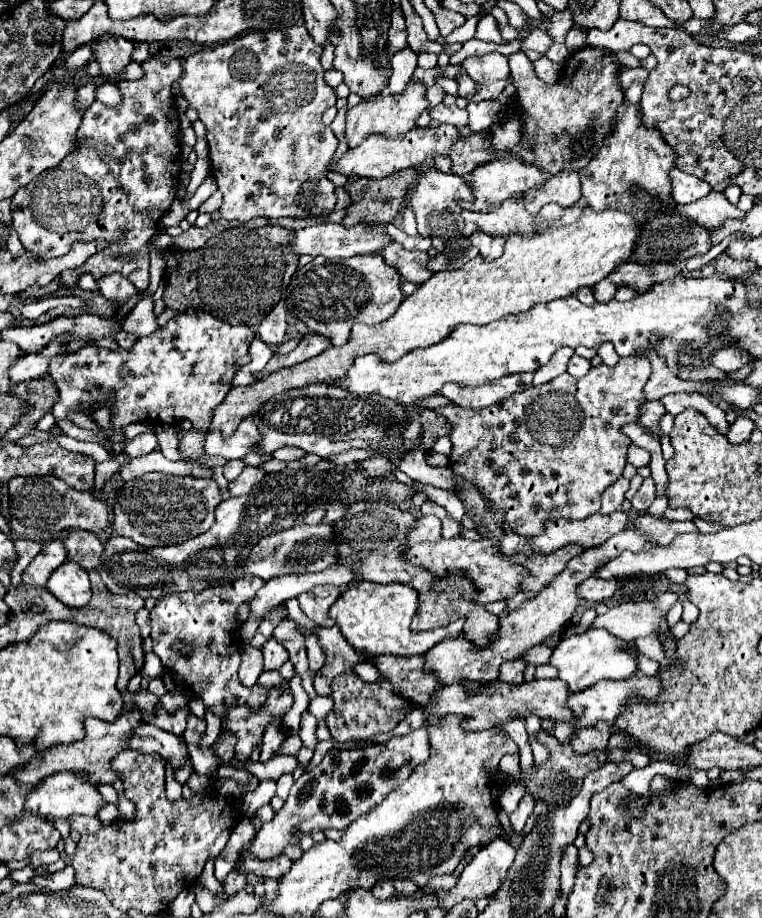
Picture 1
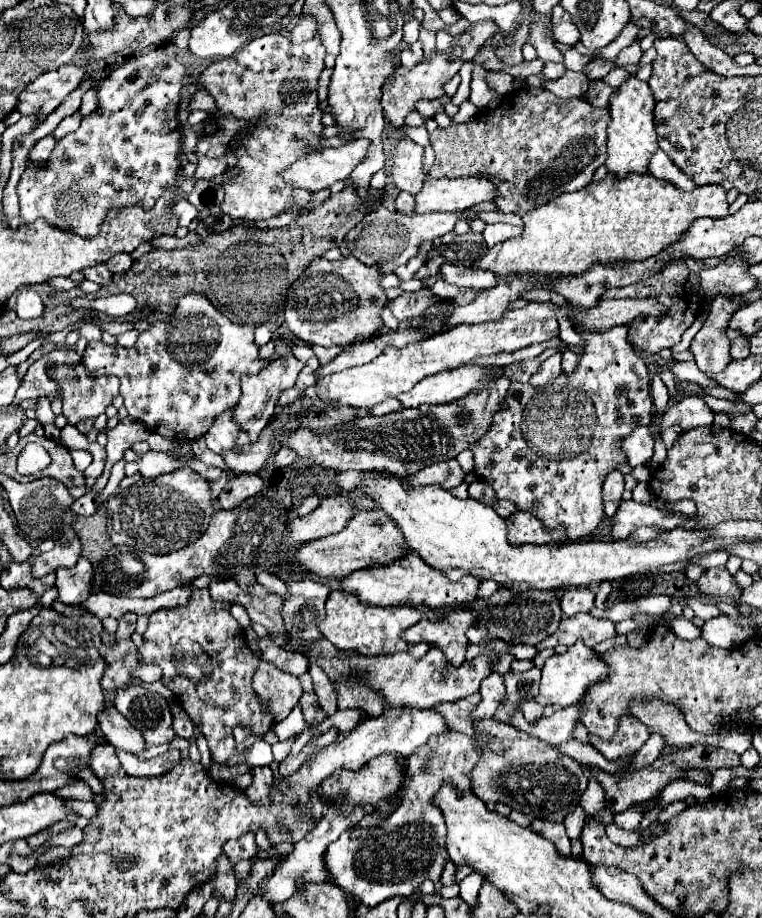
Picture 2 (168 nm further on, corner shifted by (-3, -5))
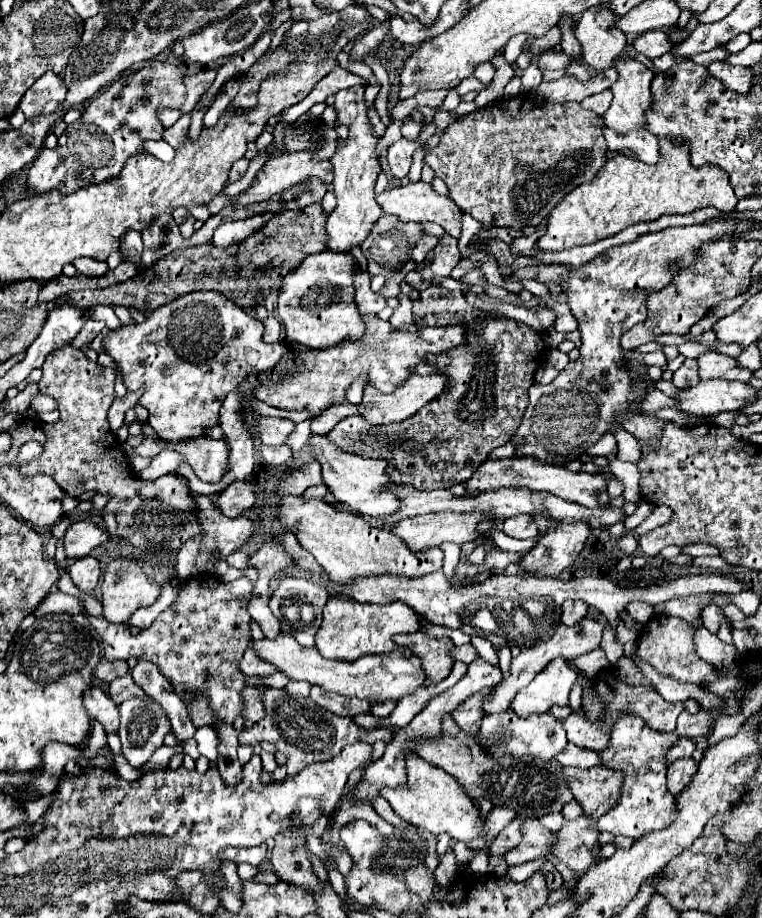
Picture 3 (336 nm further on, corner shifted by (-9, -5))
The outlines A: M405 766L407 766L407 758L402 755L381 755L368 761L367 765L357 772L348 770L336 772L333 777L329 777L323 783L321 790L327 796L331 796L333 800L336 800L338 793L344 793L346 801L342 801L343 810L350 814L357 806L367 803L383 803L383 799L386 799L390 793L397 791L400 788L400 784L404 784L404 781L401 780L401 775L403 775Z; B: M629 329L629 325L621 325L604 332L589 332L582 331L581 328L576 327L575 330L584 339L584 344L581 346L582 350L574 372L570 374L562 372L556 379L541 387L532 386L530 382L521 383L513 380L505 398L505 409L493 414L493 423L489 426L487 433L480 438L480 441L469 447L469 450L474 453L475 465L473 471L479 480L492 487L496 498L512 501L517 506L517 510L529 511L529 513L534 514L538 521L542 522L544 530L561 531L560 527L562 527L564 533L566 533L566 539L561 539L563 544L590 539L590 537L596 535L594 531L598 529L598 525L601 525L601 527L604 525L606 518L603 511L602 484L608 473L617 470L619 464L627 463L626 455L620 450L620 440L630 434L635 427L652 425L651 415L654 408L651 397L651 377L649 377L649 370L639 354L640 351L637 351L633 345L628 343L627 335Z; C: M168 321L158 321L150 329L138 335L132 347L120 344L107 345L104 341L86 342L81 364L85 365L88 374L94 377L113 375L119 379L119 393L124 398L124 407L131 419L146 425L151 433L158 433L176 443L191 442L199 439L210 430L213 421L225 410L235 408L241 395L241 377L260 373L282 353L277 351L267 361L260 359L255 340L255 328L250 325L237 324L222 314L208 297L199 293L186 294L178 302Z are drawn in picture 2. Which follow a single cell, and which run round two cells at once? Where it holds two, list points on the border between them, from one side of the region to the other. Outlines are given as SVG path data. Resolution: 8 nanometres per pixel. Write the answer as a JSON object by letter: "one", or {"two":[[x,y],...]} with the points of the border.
{"A":"one","B":"one","C":"one"}

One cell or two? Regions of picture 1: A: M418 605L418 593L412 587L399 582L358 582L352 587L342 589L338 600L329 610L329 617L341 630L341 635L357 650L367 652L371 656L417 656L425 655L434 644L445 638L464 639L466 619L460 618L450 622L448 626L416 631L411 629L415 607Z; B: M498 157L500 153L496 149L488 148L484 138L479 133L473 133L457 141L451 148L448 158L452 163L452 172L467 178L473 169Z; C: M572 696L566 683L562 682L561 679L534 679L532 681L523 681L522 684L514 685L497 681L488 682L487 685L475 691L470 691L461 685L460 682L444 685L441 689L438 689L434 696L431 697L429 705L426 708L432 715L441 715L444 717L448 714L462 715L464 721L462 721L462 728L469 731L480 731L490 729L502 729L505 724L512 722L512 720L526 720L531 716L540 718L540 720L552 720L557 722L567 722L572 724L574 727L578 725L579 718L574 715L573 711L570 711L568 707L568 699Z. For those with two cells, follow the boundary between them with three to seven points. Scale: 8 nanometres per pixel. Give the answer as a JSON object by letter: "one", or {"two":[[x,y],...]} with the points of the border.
{"A":"one","B":"one","C":"one"}

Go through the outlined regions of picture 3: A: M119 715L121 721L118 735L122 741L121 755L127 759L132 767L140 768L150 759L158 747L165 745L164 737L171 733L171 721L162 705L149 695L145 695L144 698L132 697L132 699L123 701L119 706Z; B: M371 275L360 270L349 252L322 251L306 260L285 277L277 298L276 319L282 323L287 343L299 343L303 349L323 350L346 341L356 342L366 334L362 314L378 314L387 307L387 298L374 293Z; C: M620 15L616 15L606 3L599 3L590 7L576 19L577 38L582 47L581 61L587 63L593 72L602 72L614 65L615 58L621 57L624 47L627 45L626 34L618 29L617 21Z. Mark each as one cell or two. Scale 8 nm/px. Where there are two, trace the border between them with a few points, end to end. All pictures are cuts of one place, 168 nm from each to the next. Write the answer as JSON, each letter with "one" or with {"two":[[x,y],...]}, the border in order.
{"A":"one","B":{"two":[[360,270],[353,277],[353,287],[354,303],[361,314]]},"C":"one"}

